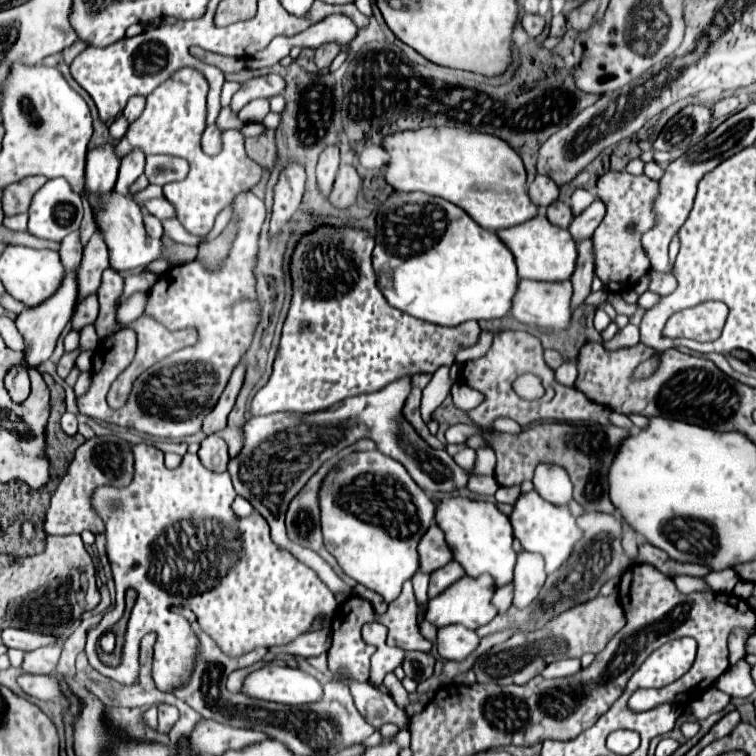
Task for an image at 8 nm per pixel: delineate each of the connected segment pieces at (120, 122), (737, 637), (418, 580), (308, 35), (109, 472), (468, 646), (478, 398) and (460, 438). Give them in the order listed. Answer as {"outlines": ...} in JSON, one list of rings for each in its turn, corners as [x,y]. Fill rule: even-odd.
{"outlines":[[[[121,114],[121,116],[117,116],[115,120],[113,120],[113,124],[109,126],[109,132],[111,132],[111,138],[117,142],[117,140],[121,140],[123,138],[123,134],[127,132],[127,126],[129,126],[129,122],[127,122],[127,118]]],[[[733,630],[729,636],[729,662],[735,664],[739,658],[745,656],[745,642],[751,634],[745,634],[745,630]]],[[[417,570],[417,572],[413,574],[411,582],[413,582],[413,590],[415,590],[415,596],[417,596],[417,602],[419,602],[419,604],[421,604],[421,602],[427,602],[427,600],[429,600],[429,598],[427,598],[427,582],[429,582],[429,576],[427,576],[425,572]]],[[[331,14],[303,32],[303,46],[317,48],[329,42],[347,44],[355,38],[355,34],[357,34],[357,28],[347,16]]],[[[115,434],[107,436],[93,436],[85,444],[81,444],[75,452],[75,458],[63,476],[57,492],[51,496],[51,506],[45,518],[45,532],[47,534],[81,534],[89,530],[93,534],[103,534],[105,524],[91,506],[91,496],[97,486],[129,486],[133,480],[133,452],[127,440],[117,438]]],[[[465,626],[437,628],[437,652],[445,660],[463,660],[479,646],[479,636]]],[[[455,384],[451,388],[451,396],[453,396],[453,402],[459,410],[473,410],[477,404],[483,402],[483,394],[479,390],[473,390],[471,386],[465,386],[465,384]]],[[[457,424],[457,426],[451,426],[447,432],[445,432],[445,438],[447,438],[447,444],[463,444],[469,436],[473,434],[481,434],[479,430],[471,428],[471,426],[465,426],[465,424]]]]}

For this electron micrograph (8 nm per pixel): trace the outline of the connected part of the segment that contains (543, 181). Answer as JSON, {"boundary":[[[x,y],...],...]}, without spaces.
{"boundary":[[[537,174],[537,178],[529,186],[529,198],[539,208],[547,208],[551,202],[555,202],[559,198],[559,186],[549,176]]]}

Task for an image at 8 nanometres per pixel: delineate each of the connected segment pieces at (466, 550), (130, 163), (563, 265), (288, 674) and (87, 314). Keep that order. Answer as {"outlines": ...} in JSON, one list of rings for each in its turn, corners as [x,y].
{"outlines":[[[[451,496],[451,498],[443,498],[437,500],[433,498],[435,506],[437,506],[437,514],[435,514],[435,522],[437,526],[443,530],[445,540],[449,542],[449,548],[453,550],[453,560],[457,560],[467,576],[479,576],[479,574],[491,574],[497,582],[497,588],[503,586],[505,582],[513,580],[513,568],[515,568],[515,558],[517,554],[513,552],[513,536],[511,536],[511,522],[505,514],[501,514],[495,504],[485,502],[485,500],[469,500],[463,496]]],[[[131,150],[121,162],[119,178],[117,178],[117,184],[115,184],[115,192],[133,198],[133,194],[129,192],[129,186],[143,174],[143,168],[145,168],[145,154],[143,154],[143,150]]],[[[537,214],[537,218],[531,218],[529,222],[523,222],[521,226],[513,226],[509,230],[499,230],[495,234],[513,252],[519,278],[543,280],[543,282],[571,278],[571,274],[575,270],[577,244],[573,242],[573,238],[567,230],[553,226],[545,214]]],[[[265,664],[245,676],[241,692],[249,698],[281,704],[307,704],[321,700],[321,684],[299,668]]],[[[89,296],[87,300],[79,302],[77,308],[75,308],[75,314],[71,318],[71,324],[75,330],[81,330],[89,324],[95,322],[97,318],[97,312],[99,312],[99,304],[97,304],[97,296]]]]}

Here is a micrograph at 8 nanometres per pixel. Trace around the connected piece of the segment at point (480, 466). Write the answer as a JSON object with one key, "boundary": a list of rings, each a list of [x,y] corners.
{"boundary":[[[477,448],[475,452],[477,452],[477,458],[475,458],[473,474],[493,476],[493,470],[495,470],[495,452],[491,448]]]}

